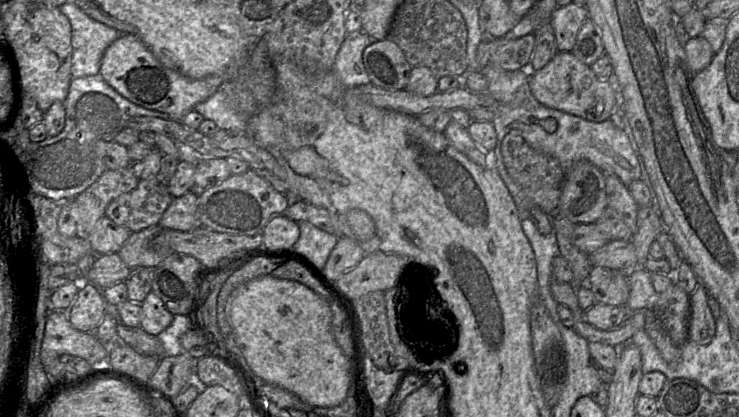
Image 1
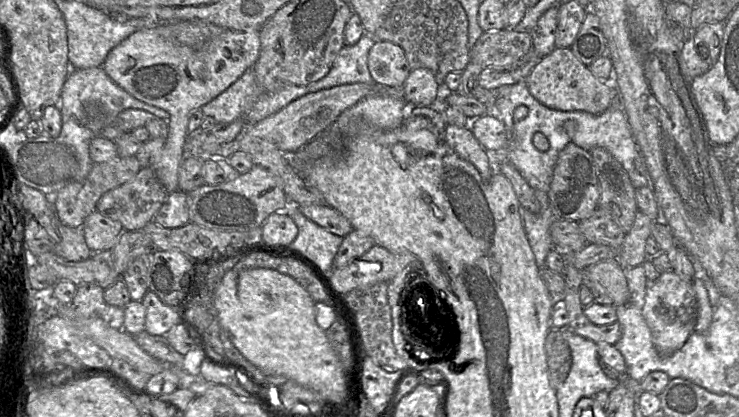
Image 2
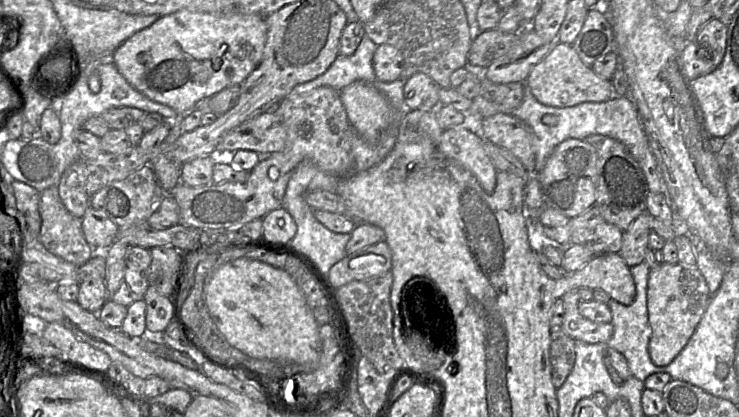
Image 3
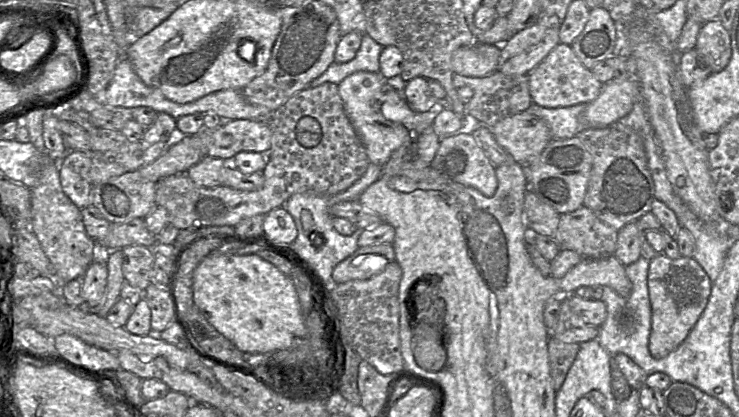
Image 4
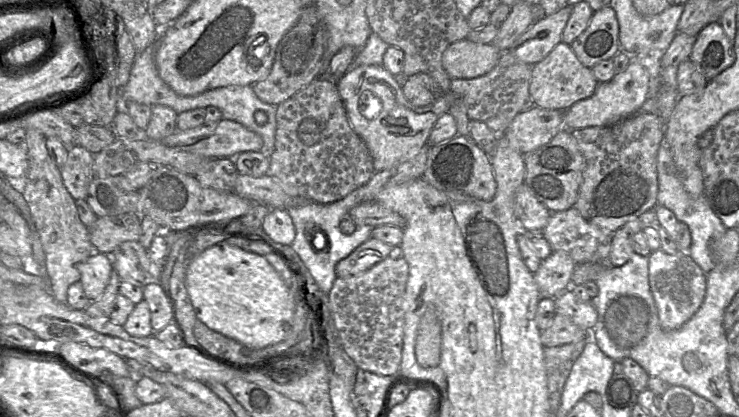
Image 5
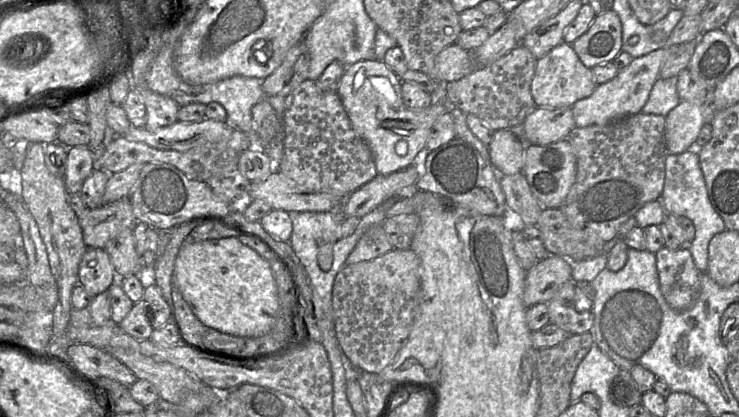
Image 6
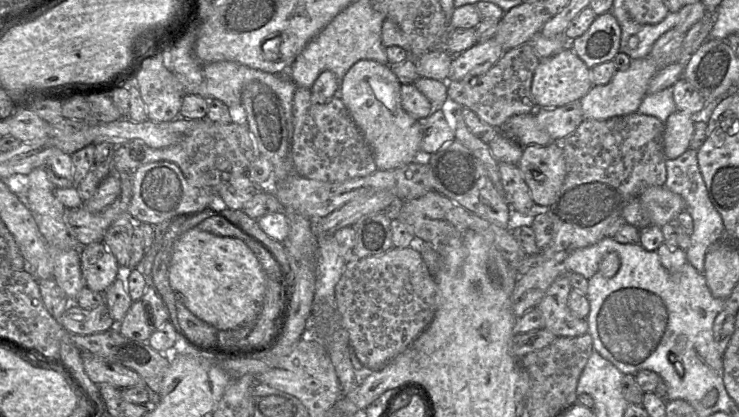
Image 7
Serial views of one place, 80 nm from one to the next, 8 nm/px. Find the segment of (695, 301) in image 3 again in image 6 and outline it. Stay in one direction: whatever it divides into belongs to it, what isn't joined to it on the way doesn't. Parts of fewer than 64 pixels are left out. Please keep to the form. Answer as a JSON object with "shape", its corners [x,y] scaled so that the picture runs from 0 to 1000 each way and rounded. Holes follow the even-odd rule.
{"shape":[[[897,590],[886,614],[893,693],[904,731],[917,746],[934,739],[946,712],[947,662],[951,652],[943,645],[931,592],[923,590],[916,600],[907,600]]]}

